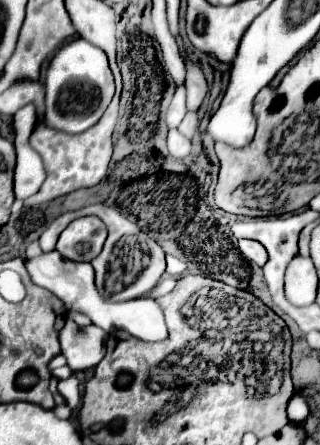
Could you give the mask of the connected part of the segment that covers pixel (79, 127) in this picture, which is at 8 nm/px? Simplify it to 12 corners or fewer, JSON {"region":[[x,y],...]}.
{"region":[[82,38],[46,70],[48,126],[84,132],[114,96],[106,54]]}

